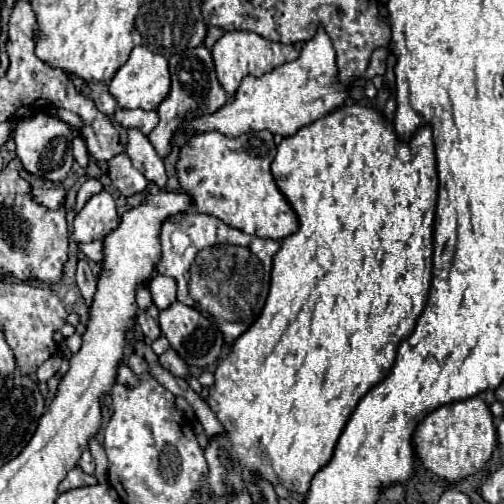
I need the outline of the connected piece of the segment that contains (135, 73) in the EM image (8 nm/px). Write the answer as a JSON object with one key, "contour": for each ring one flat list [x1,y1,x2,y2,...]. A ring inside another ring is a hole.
{"contour":[[145,46,133,48,129,60,115,72,109,92,115,96,119,106,123,108,143,108,143,110,153,110,165,96,169,94,169,64,161,54,149,52]]}

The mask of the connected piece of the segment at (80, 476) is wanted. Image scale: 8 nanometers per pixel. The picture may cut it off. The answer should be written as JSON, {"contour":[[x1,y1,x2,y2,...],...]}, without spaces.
{"contour":[[73,468,65,480,59,484,59,492,67,492,67,490,73,490,73,488,81,488,81,486,89,486,89,484,97,484,97,478,93,474,85,474,81,472,81,468]]}

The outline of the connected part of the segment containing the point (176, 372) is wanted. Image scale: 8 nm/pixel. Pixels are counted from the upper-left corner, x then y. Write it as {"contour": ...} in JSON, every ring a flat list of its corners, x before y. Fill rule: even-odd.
{"contour":[[169,348,167,352,163,352,159,356,159,364,169,370,173,376,179,376,179,378,185,378,187,376,187,364,177,356,177,352,173,352,173,348]]}

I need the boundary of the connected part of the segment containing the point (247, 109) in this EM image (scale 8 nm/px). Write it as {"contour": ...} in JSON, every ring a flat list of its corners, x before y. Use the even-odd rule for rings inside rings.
{"contour":[[319,28,317,34,303,44,297,60,281,64,261,76,245,76,233,98,223,108,213,114,185,118,181,124,181,132,203,134,209,130,217,130,229,138,237,138,249,130,269,130,281,136,295,136,301,128,343,106,349,100,351,88,353,84,343,84,339,80,331,38,323,28]]}

